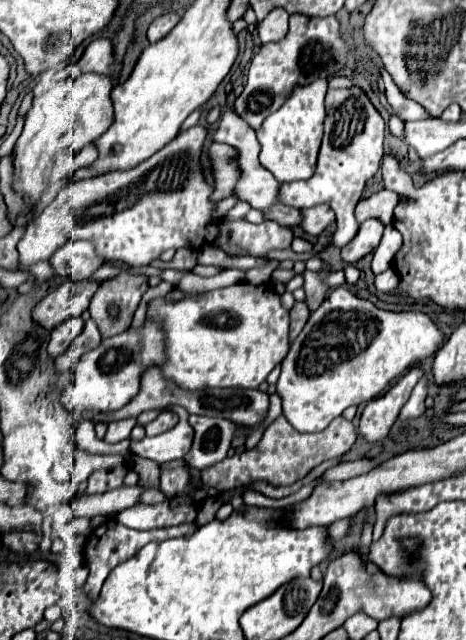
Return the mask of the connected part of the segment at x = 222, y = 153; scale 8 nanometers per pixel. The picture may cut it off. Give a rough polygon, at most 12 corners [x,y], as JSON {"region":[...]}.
{"region":[[212,143],[216,179],[212,199],[232,195],[238,183],[234,149]]}

